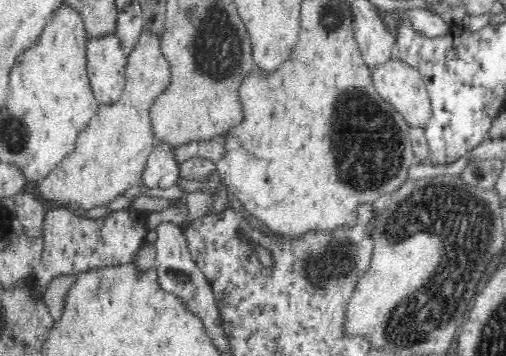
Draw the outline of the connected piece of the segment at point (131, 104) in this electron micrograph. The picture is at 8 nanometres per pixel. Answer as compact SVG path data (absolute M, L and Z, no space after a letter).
M144 26L136 45L129 51L125 86L117 102L99 105L87 126L77 133L69 154L32 188L47 202L73 210L109 205L127 189L142 184L142 174L154 145L155 129L151 110L157 98L171 84L171 63L161 51L161 34Z

